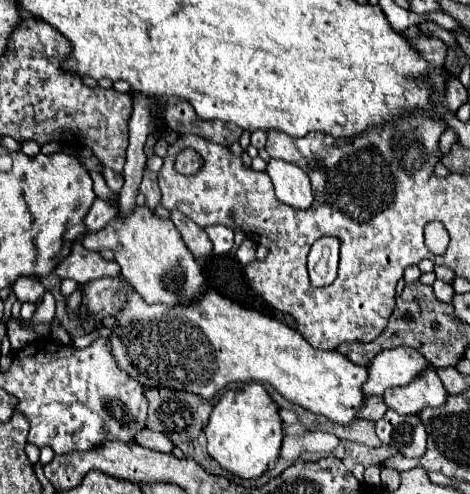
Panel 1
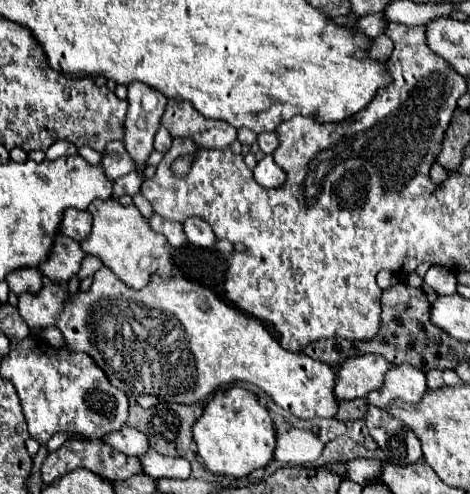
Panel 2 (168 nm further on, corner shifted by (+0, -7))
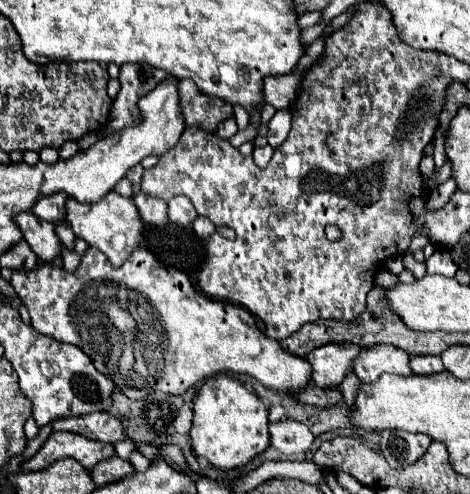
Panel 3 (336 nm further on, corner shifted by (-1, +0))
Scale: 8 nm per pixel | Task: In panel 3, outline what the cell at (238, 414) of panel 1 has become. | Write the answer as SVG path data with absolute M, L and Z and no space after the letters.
M215 376L209 378L197 392L189 438L197 456L207 458L219 470L233 470L253 460L269 446L267 426L267 406L257 394L245 390L235 378Z

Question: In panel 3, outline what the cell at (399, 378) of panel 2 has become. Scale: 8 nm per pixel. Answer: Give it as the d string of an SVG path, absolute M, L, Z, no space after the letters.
M375 344L373 348L363 348L361 356L353 360L353 372L361 382L375 382L385 372L409 376L409 354L405 354L401 348Z

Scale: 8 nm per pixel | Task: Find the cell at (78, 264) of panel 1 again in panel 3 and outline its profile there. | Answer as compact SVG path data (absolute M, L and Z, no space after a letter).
M19 212L17 216L13 216L13 222L19 226L23 238L39 260L51 262L59 256L59 238L51 222L41 220L31 212Z

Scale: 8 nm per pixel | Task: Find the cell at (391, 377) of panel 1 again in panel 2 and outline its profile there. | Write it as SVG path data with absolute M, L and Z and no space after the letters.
M360 355L346 359L338 367L338 379L336 379L336 397L338 399L358 399L366 397L370 391L378 391L384 385L386 371L392 369L392 363L388 363L380 355Z

